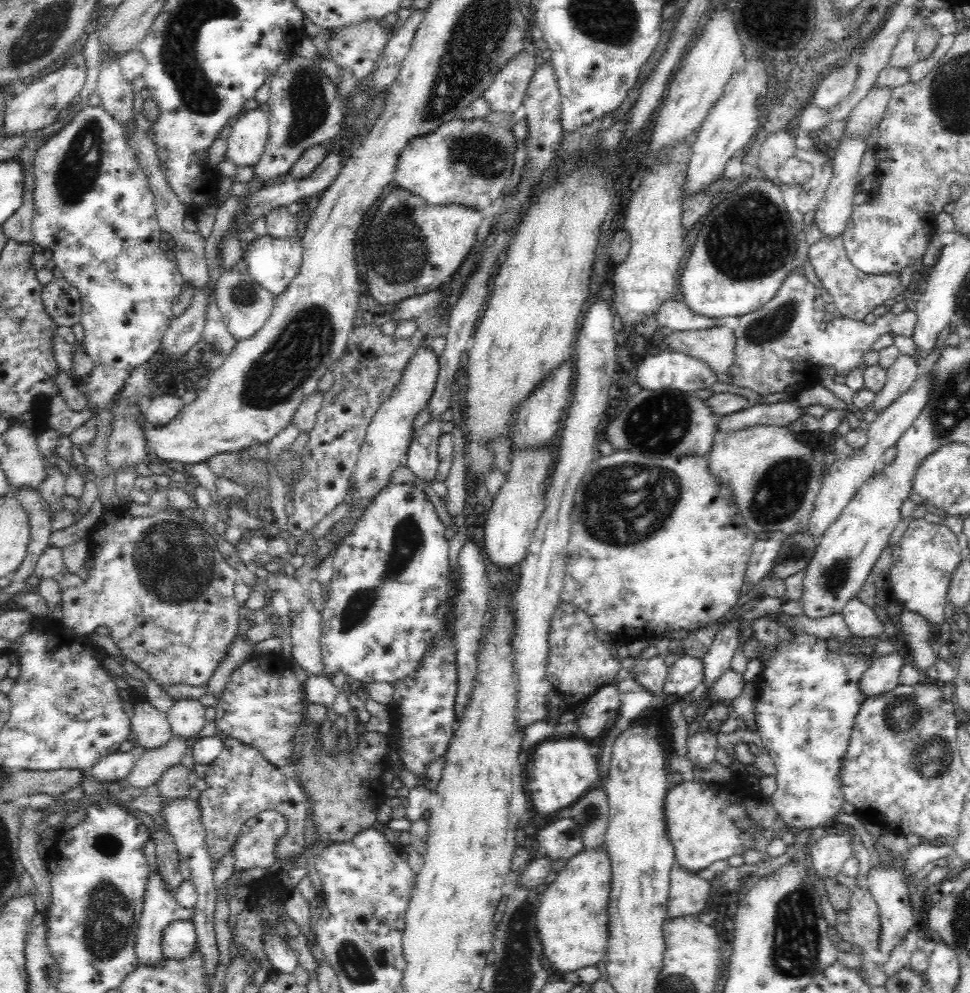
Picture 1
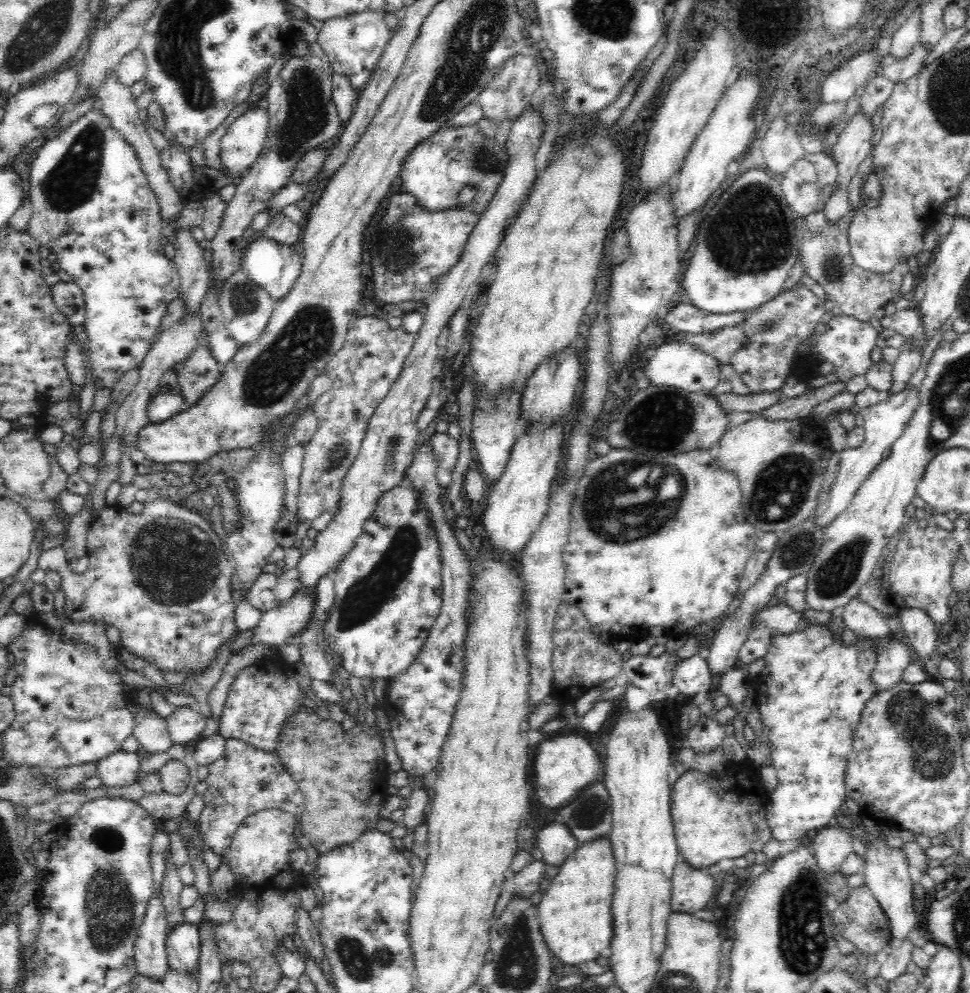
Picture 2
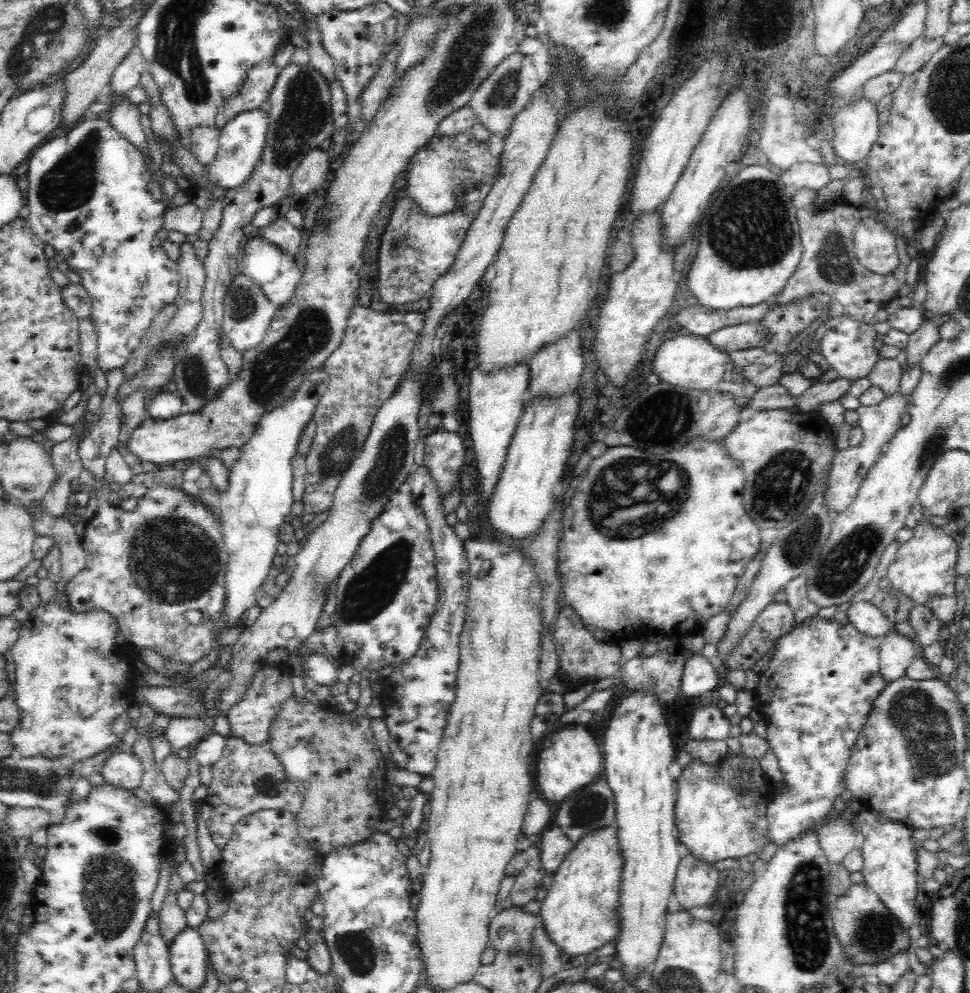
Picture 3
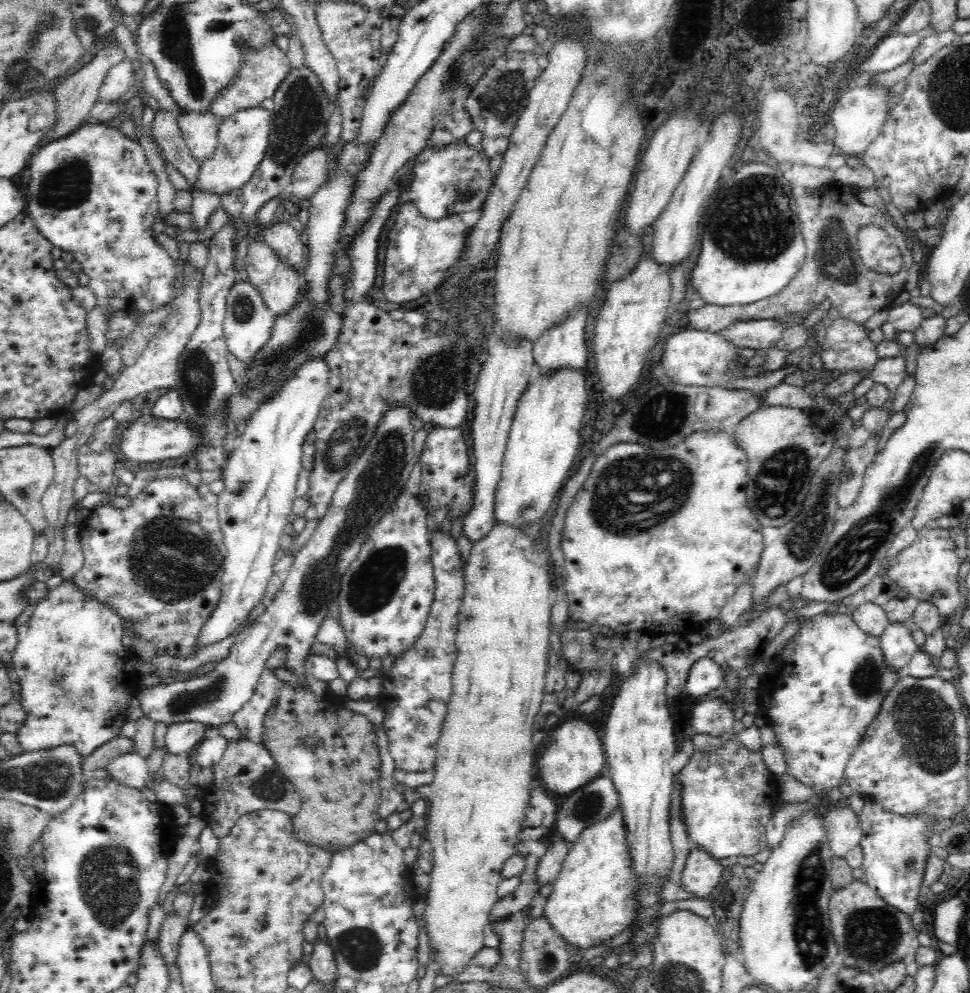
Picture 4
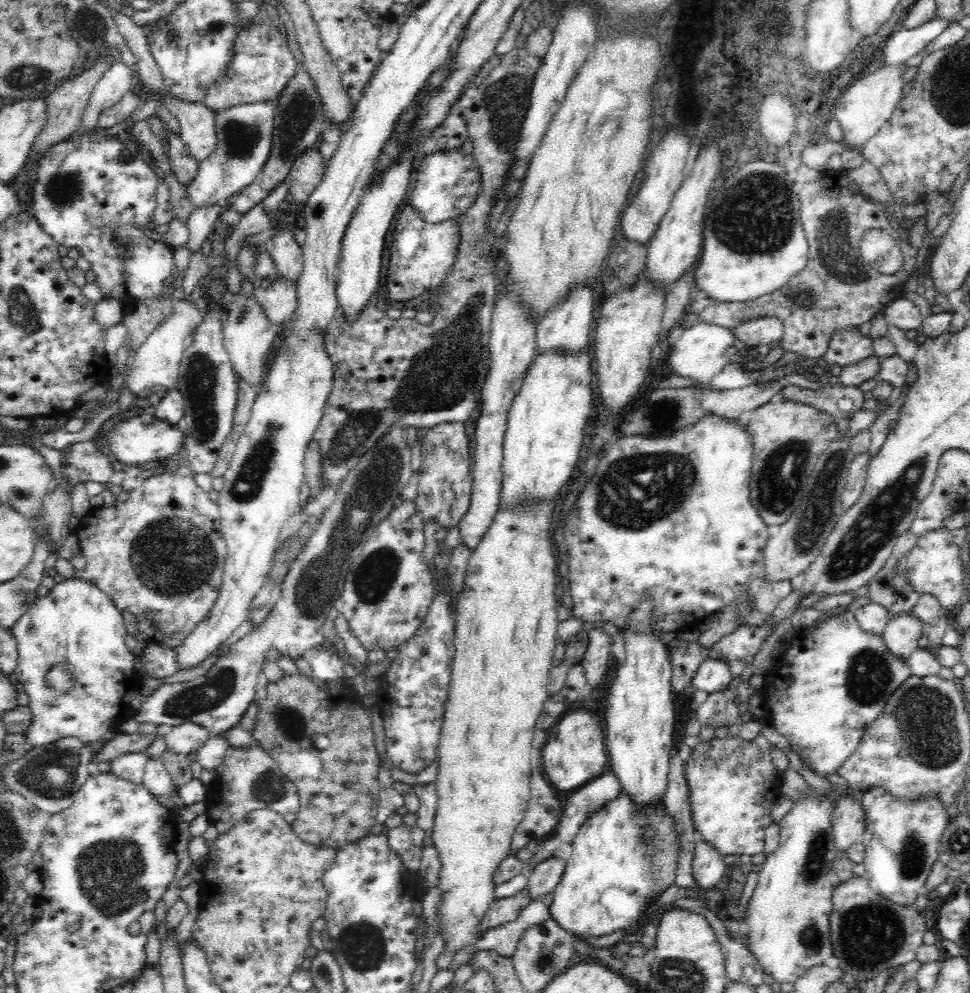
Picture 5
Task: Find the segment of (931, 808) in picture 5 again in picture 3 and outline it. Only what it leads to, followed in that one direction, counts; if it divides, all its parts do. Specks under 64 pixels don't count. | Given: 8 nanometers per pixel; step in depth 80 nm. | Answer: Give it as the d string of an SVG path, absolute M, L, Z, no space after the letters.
M860 808L857 816L857 823L860 827L859 847L863 852L863 869L866 886L870 887L886 906L888 911L894 915L894 920L898 921L900 929L904 934L917 922L916 915L916 847L917 845L910 839L912 827L904 825L902 822L884 818L882 814Z

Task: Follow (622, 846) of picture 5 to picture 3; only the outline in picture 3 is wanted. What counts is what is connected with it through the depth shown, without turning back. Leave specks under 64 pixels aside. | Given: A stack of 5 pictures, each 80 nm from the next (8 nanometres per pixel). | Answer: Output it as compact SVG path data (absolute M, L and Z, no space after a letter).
M615 825L598 832L584 835L579 843L566 855L557 868L554 882L547 888L538 916L550 941L558 946L560 953L569 958L580 955L590 957L595 950L606 946L618 936L618 890L622 874L622 857L618 853Z

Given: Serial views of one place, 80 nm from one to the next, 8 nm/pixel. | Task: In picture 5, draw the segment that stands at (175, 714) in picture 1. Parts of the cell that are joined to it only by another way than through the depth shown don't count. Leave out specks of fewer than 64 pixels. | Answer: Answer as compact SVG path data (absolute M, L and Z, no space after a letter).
M182 722L180 726L173 726L164 730L165 742L167 750L176 754L188 755L194 750L198 750L204 746L204 742L208 740L208 731L194 722Z

